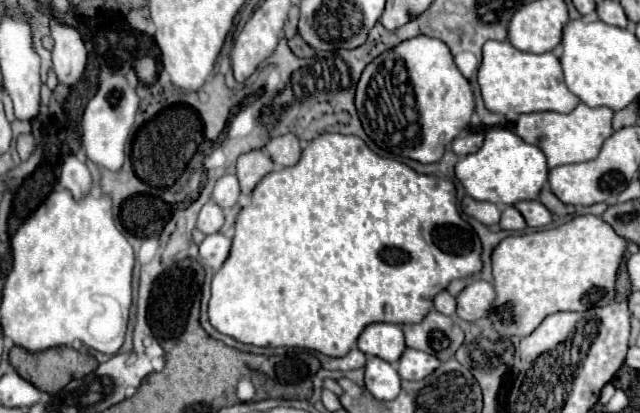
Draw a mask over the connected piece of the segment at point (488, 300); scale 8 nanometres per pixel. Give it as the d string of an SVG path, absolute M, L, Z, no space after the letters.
M475 280L457 296L457 316L469 322L475 322L489 314L491 304L495 302L493 284Z

